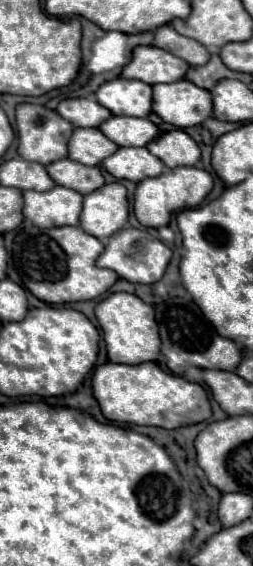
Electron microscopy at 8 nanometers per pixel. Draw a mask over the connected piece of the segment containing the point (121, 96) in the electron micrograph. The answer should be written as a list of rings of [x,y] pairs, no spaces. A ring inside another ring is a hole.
[[[109,80],[99,86],[95,98],[115,116],[147,118],[147,114],[151,112],[151,86],[141,80]]]

